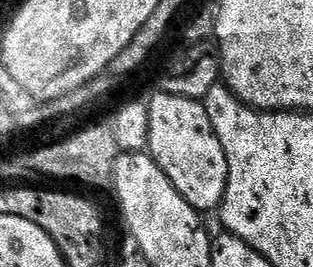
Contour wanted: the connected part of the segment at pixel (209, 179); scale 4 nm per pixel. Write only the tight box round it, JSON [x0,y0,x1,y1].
[147,91,228,214]

